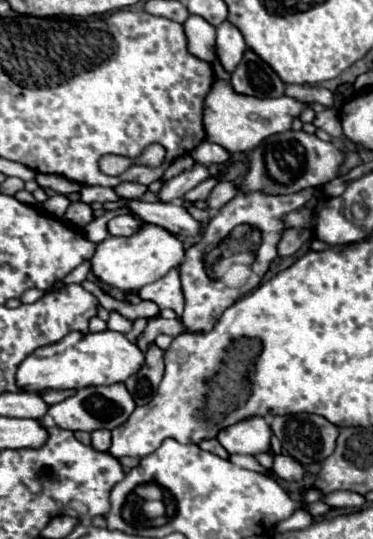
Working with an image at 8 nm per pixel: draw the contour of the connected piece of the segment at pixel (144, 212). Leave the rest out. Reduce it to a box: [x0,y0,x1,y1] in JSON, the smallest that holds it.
[105,201,201,235]

